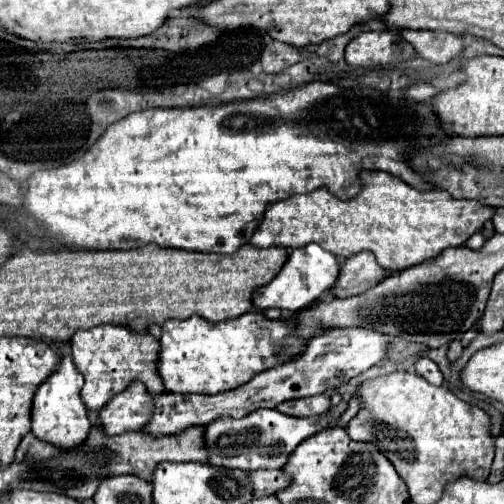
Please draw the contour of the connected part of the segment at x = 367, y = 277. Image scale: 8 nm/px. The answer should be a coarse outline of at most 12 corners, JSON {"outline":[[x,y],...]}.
{"outline":[[358,252],[340,266],[332,288],[356,296],[388,278],[372,252]]}

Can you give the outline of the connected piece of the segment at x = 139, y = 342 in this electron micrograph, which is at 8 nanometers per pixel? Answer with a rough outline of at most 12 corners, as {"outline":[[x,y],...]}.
{"outline":[[128,326],[76,330],[82,402],[100,410],[130,382],[164,392],[158,340]]}

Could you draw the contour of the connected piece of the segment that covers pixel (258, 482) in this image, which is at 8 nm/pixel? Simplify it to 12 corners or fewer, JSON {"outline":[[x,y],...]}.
{"outline":[[282,470],[250,472],[252,496],[272,496],[290,484]]}

